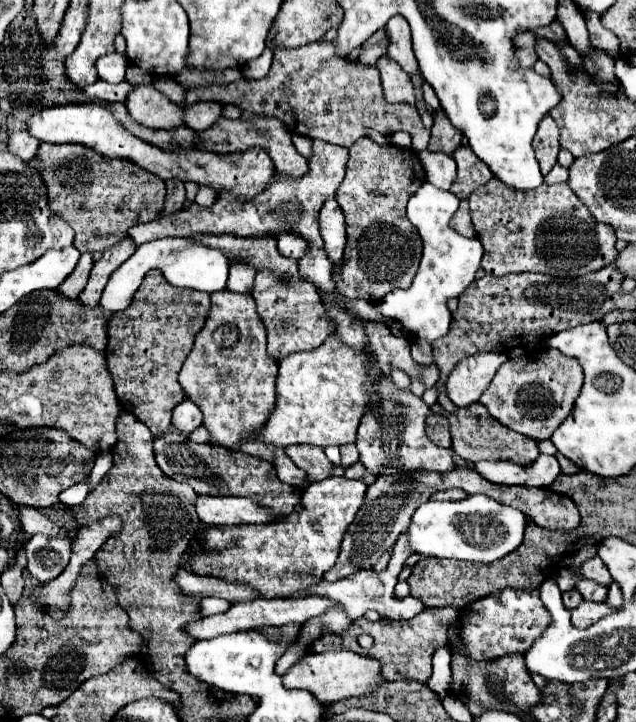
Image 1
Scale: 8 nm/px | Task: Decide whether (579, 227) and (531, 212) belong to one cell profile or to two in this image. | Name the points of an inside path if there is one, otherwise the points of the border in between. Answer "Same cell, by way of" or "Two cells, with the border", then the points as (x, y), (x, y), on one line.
Same cell, by way of (555, 213)

